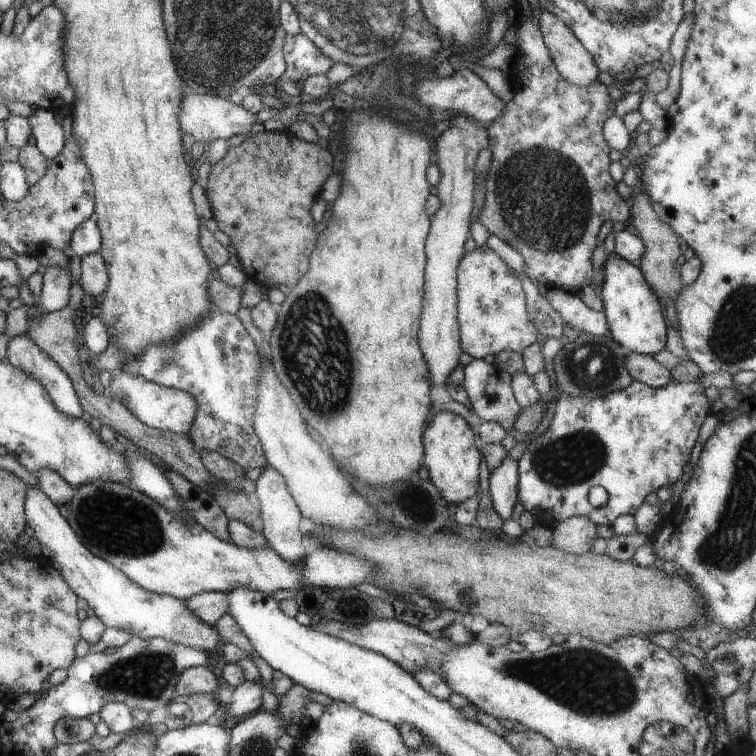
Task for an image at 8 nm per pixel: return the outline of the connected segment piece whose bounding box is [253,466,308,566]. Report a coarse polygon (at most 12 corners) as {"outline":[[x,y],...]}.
{"outline":[[279,472],[255,479],[261,532],[293,566],[308,553],[301,513]]}

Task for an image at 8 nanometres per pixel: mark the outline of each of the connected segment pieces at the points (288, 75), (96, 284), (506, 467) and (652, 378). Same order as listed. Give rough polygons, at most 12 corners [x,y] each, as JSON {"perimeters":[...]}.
{"perimeters":[[[301,33],[286,37],[275,84],[293,97],[333,62]],[[80,256],[78,280],[84,294],[93,297],[107,286],[103,257]],[[505,454],[488,481],[495,512],[511,518],[518,502],[518,462]],[[628,351],[624,365],[633,381],[665,386],[669,371],[649,354]]]}

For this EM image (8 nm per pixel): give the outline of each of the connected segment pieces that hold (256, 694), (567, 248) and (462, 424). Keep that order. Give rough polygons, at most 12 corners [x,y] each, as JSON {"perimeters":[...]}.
{"perimeters":[[[243,681],[219,708],[231,717],[261,708],[261,686]],[[520,6],[523,86],[486,127],[479,222],[529,280],[592,284],[607,171],[597,79],[557,72]],[[437,411],[422,429],[423,464],[458,506],[478,491],[474,428]]]}

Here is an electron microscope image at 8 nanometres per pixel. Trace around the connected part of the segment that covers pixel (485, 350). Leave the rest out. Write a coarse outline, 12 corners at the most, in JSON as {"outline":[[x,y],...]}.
{"outline":[[487,246],[456,268],[462,352],[540,336],[519,278]]}

